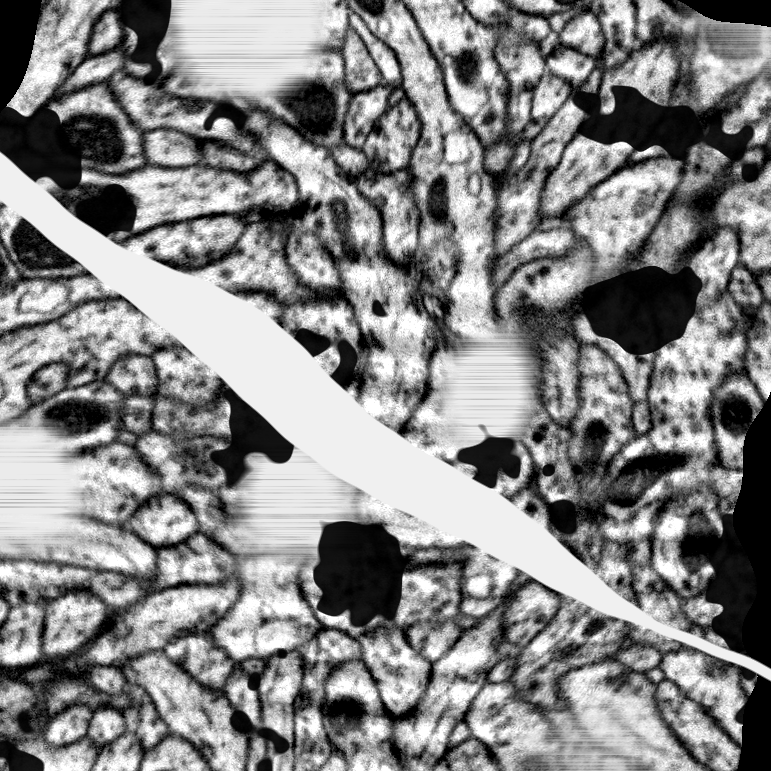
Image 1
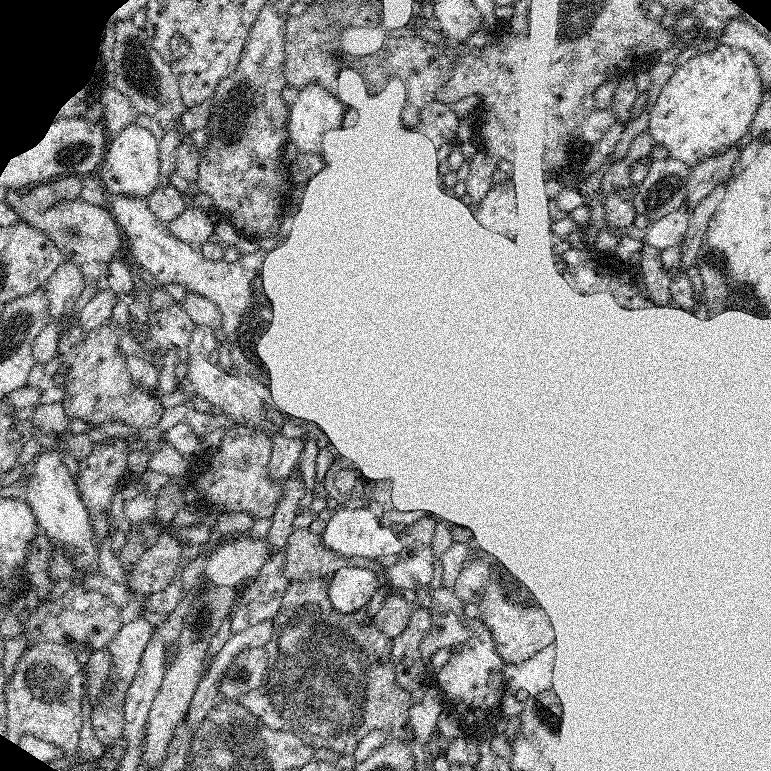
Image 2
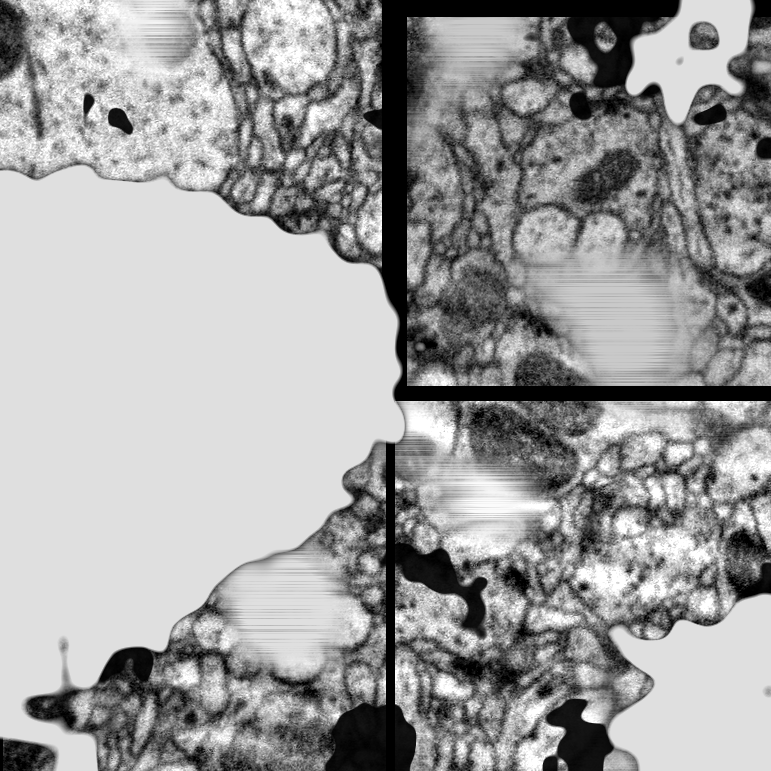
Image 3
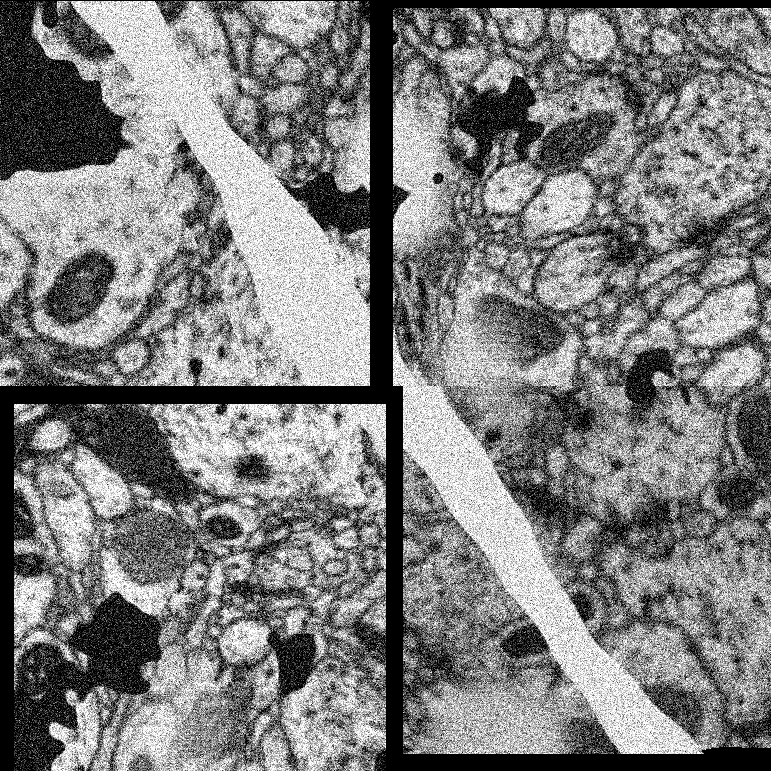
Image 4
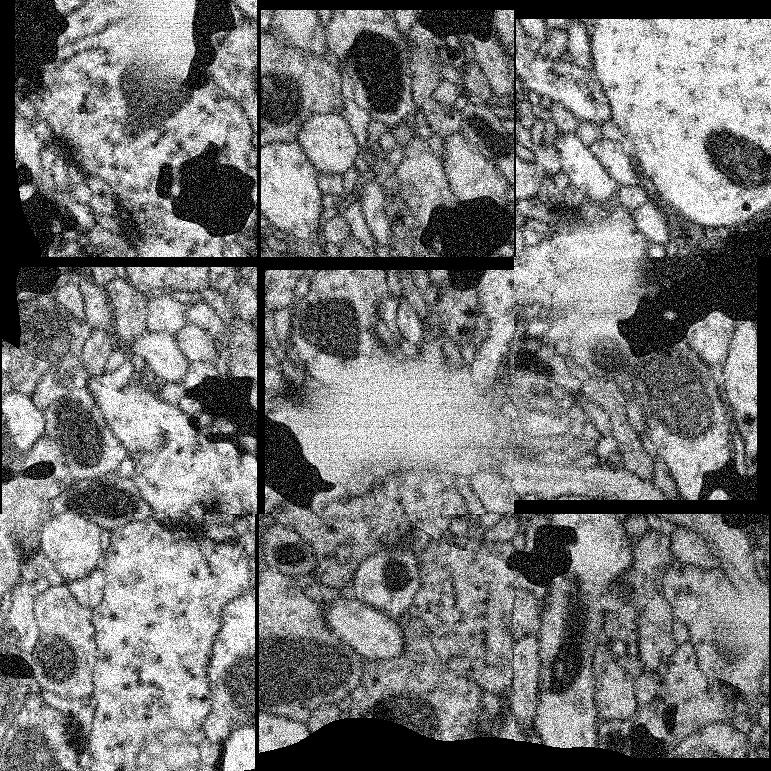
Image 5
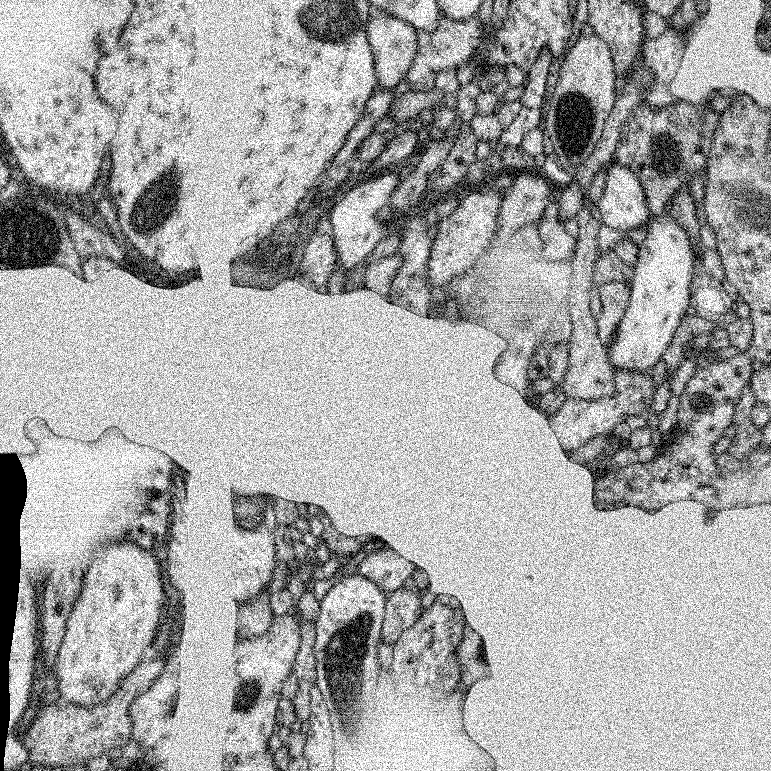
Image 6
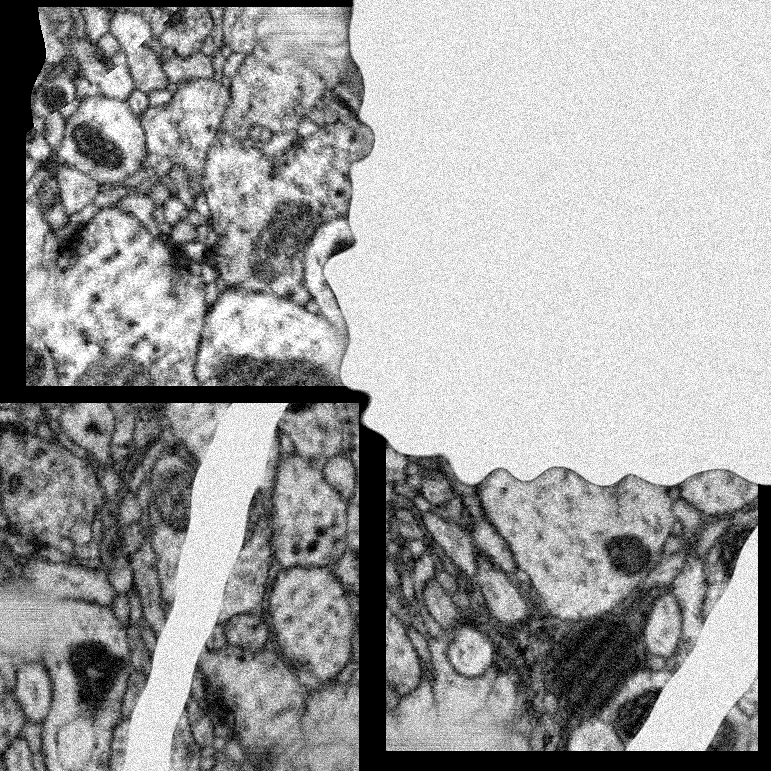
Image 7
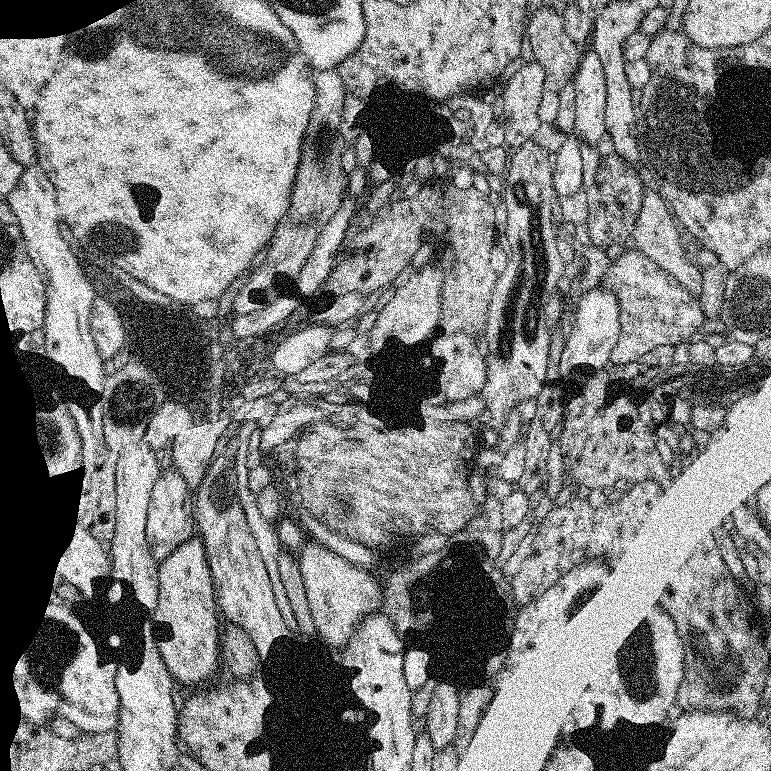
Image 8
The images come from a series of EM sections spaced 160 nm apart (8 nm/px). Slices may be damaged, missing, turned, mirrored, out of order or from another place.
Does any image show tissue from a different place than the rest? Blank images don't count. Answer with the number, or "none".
1

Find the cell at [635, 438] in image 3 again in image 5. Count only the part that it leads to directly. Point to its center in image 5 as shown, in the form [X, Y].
[195, 344]

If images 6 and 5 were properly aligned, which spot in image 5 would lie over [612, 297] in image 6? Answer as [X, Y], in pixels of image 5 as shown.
[355, 234]

